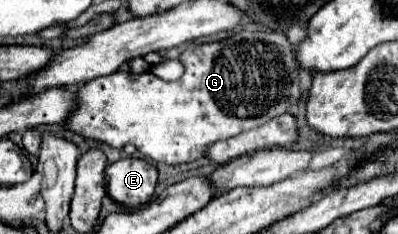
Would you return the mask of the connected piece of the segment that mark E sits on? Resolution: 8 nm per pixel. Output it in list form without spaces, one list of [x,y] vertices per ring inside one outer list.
[[[122,158],[106,166],[108,196],[126,208],[144,206],[154,194],[156,180],[156,166],[140,158]]]

